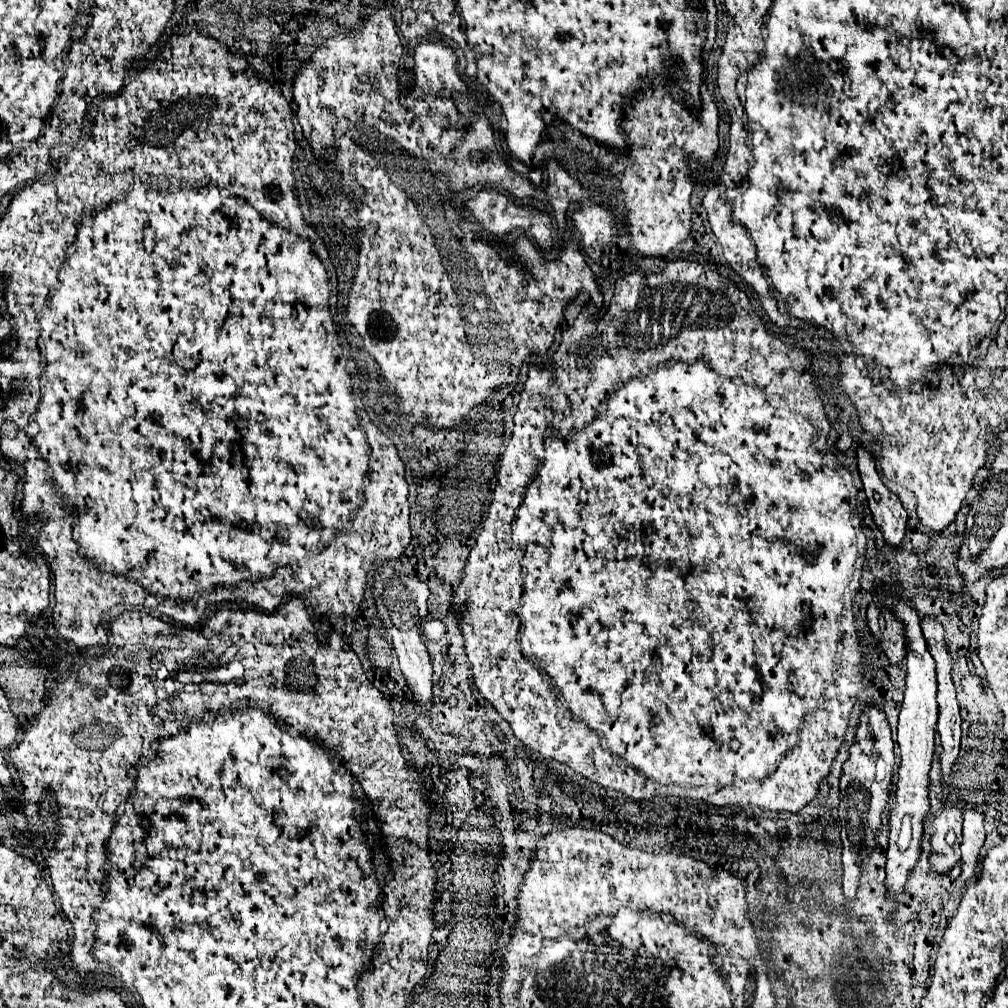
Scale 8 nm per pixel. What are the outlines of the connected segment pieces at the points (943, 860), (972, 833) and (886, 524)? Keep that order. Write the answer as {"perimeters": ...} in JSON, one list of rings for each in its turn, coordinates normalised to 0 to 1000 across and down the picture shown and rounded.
{"perimeters":[[[[938,798],[935,804],[927,806],[923,810],[923,817],[927,821],[927,827],[923,829],[923,861],[931,869],[938,869],[942,861],[946,861],[952,855],[952,821],[954,821],[954,806],[948,804],[948,800]]],[[[956,804],[956,825],[954,825],[954,865],[950,869],[952,875],[960,875],[968,869],[970,845],[976,837],[976,808],[968,804]]],[[[859,444],[851,446],[851,466],[869,522],[873,524],[877,536],[885,544],[891,544],[899,526],[899,506],[895,504],[891,492],[885,490],[873,476],[867,452]]]]}

